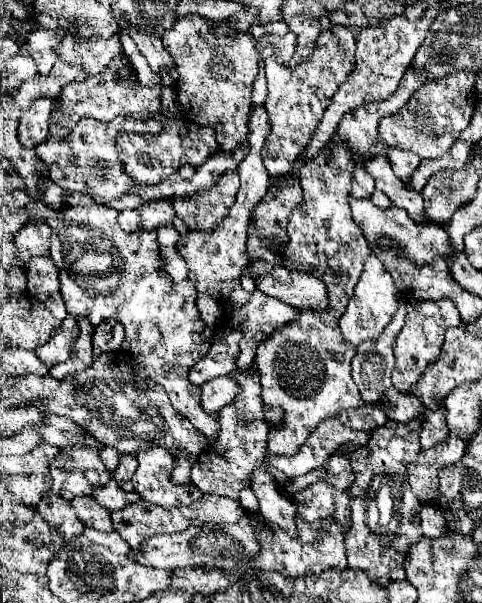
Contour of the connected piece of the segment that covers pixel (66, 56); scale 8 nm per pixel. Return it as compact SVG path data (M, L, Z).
M65 35L63 41L53 47L53 53L69 65L81 65L87 75L97 75L109 67L109 63L123 51L119 35L111 39L91 37L83 41L75 41L71 35Z

